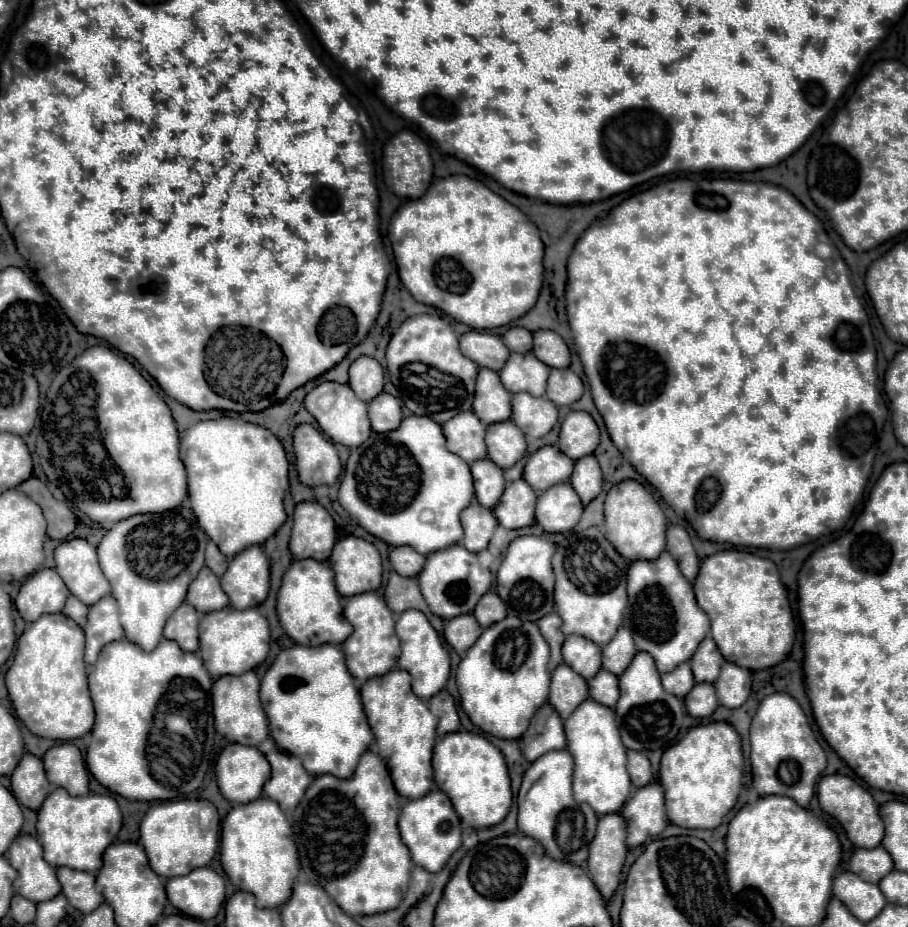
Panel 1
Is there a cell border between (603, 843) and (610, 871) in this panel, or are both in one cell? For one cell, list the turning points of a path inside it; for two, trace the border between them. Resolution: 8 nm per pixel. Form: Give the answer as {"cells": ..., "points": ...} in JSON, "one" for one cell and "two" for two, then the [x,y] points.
{"cells":"one","points":[[613,863]]}

